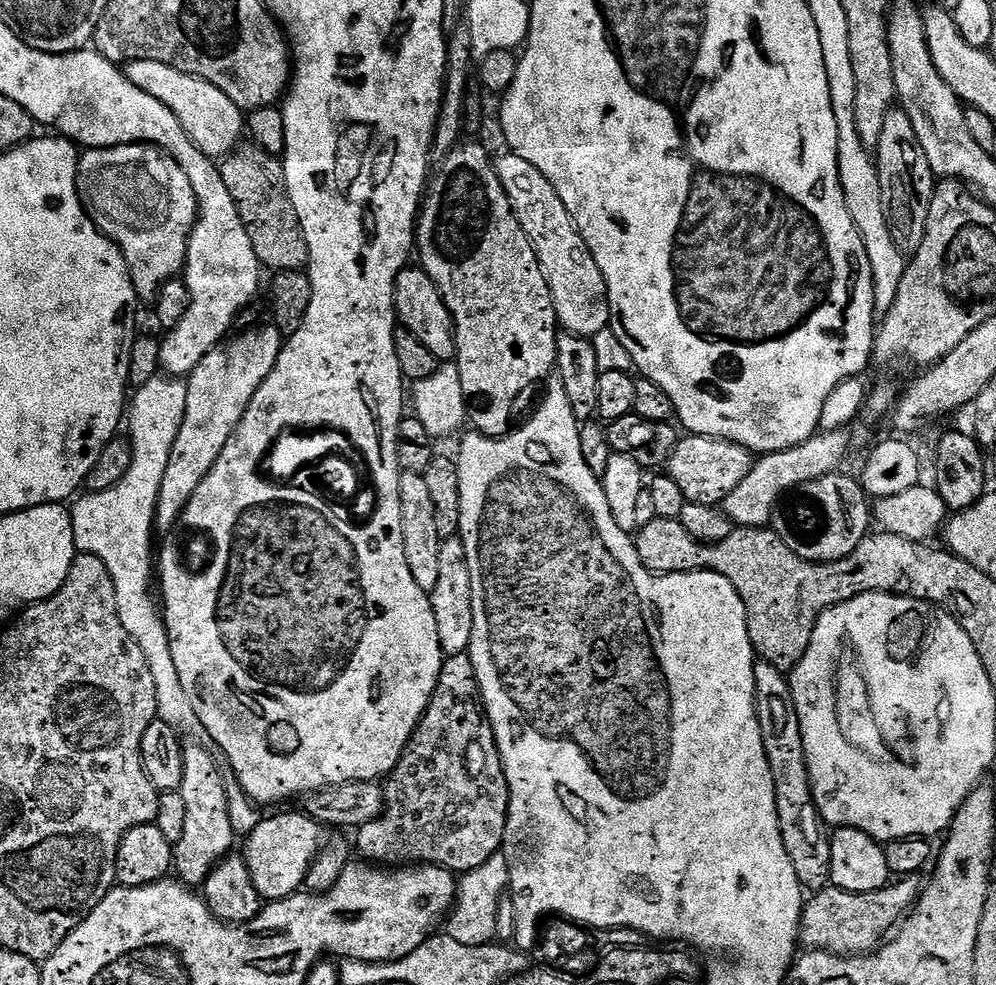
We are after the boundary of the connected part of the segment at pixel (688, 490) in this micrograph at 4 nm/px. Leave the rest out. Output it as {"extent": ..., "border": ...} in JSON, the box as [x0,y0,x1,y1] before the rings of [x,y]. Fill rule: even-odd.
{"extent":[666,434,754,505],"border":[[[684,434],[679,437],[666,465],[666,474],[678,482],[682,494],[690,502],[723,505],[724,500],[746,478],[754,463],[753,453],[729,440],[719,440],[713,436],[693,436]]]}

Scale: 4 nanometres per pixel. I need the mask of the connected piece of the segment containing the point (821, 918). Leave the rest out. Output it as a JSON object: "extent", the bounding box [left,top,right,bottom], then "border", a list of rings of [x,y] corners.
{"extent":[800,876,922,956],"border":[[[906,876],[870,894],[854,894],[831,886],[823,888],[804,905],[800,919],[801,941],[818,952],[833,952],[836,956],[867,956],[885,943],[889,933],[911,912],[922,891],[921,881],[918,881],[916,876]]]}

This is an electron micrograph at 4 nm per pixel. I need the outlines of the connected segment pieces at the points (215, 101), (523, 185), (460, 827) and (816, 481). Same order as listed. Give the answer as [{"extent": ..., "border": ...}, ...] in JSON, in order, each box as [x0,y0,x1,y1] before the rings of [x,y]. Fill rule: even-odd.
[{"extent":[123,60,246,158],"border":[[[130,60],[123,65],[123,70],[130,82],[138,86],[138,90],[146,90],[146,94],[158,98],[162,106],[171,110],[174,118],[182,122],[182,130],[186,130],[186,134],[192,139],[194,146],[202,150],[202,154],[223,158],[241,143],[246,132],[245,113],[238,106],[234,106],[234,102],[230,102],[230,98],[226,98],[226,94],[222,94],[218,86],[182,70],[174,70],[162,62]]]},{"extent":[494,152,612,338],"border":[[[501,152],[494,160],[498,182],[502,182],[502,190],[506,190],[506,198],[510,198],[510,206],[534,246],[540,269],[550,286],[559,327],[575,336],[592,338],[612,322],[606,278],[602,278],[602,270],[598,270],[598,262],[594,262],[594,254],[590,254],[574,218],[570,218],[570,210],[558,198],[558,190],[546,182],[546,174],[530,166],[526,158],[518,158],[518,154]]]},{"extent":[354,654,508,874],"border":[[[465,654],[463,656],[450,656],[445,659],[442,670],[440,671],[440,677],[438,678],[438,686],[434,690],[434,694],[430,698],[428,703],[428,709],[424,711],[423,718],[418,722],[418,726],[414,730],[412,740],[406,746],[406,750],[402,754],[402,758],[398,762],[398,766],[392,772],[388,773],[386,779],[382,784],[384,790],[384,815],[379,816],[374,822],[369,824],[363,824],[360,829],[355,833],[356,844],[354,840],[354,848],[361,852],[363,859],[368,862],[375,862],[380,866],[419,866],[421,864],[436,864],[440,868],[446,868],[453,874],[465,874],[470,871],[478,869],[484,862],[489,862],[492,855],[499,853],[504,846],[504,831],[506,830],[506,818],[508,817],[508,783],[506,782],[506,774],[504,773],[504,767],[502,766],[502,758],[500,757],[500,751],[496,745],[496,739],[494,738],[494,730],[490,726],[488,721],[488,713],[484,710],[484,701],[480,698],[480,687],[478,686],[478,678],[474,674],[474,666],[472,665],[471,656]]]},{"extent":[771,474,870,564],"border":[[[833,474],[814,478],[810,482],[800,484],[791,492],[784,494],[781,503],[772,511],[771,529],[798,554],[798,558],[806,558],[810,562],[825,564],[838,558],[846,558],[846,554],[854,551],[854,546],[869,535],[870,497],[865,492],[859,479],[853,476]],[[788,508],[800,508],[800,524],[794,517],[788,516]]]}]

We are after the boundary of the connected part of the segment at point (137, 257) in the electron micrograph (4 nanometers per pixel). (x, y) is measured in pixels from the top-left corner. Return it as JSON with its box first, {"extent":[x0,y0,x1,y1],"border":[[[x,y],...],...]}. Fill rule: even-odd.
{"extent":[76,144,198,301],"border":[[[123,144],[117,148],[90,148],[76,161],[76,189],[78,190],[78,198],[86,210],[86,214],[94,221],[99,232],[105,232],[122,250],[124,261],[130,270],[130,278],[134,282],[134,290],[137,297],[141,301],[155,301],[156,296],[160,292],[160,287],[167,280],[175,280],[183,273],[184,253],[188,251],[188,235],[192,233],[192,227],[196,225],[196,213],[198,209],[196,207],[196,199],[194,198],[194,186],[190,186],[190,178],[186,178],[182,166],[178,166],[178,162],[174,162],[172,156],[161,150],[161,148],[157,148],[155,144]]]}

